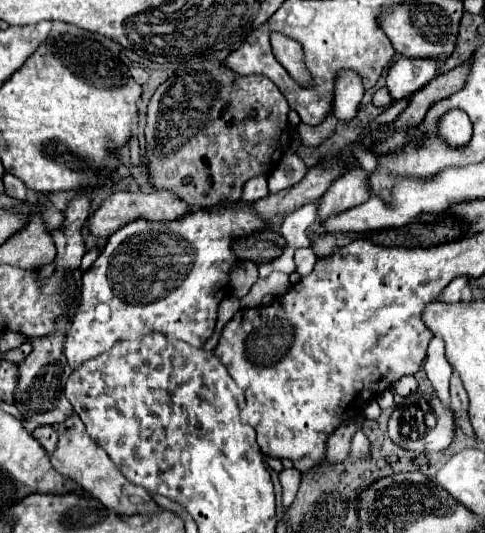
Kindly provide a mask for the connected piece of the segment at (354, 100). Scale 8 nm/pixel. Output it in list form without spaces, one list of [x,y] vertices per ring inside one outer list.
[[[341,71],[335,83],[335,117],[339,121],[355,119],[361,99],[363,99],[361,77],[353,71]]]

